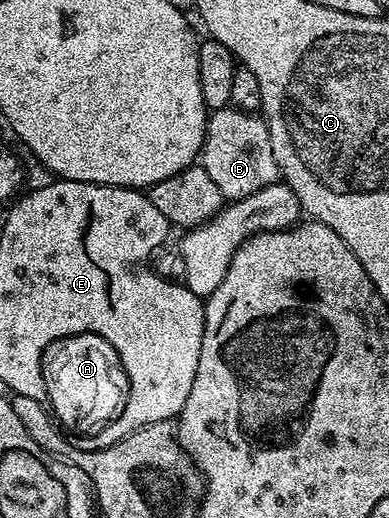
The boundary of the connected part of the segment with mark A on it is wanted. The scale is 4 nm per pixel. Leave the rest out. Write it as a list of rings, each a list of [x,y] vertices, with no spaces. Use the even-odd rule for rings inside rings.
[[[83,327],[83,331],[66,331],[66,335],[67,359],[63,359],[63,363],[39,365],[39,383],[43,383],[43,395],[39,395],[39,403],[45,401],[45,410],[49,417],[72,443],[94,445],[100,439],[101,433],[108,431],[109,425],[123,419],[123,410],[127,408],[127,403],[131,403],[131,371],[127,371],[123,364],[123,351],[116,349],[115,343],[110,343],[107,335],[100,331],[87,331],[87,327]]]

